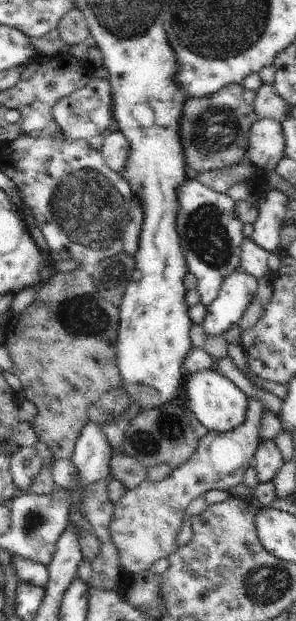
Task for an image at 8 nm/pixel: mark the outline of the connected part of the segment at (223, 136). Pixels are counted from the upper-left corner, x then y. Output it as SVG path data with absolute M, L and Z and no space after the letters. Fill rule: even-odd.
M233 83L215 94L187 100L181 118L181 144L185 148L186 163L197 172L233 167L245 158L250 128L260 116L243 99L243 90L242 85Z

